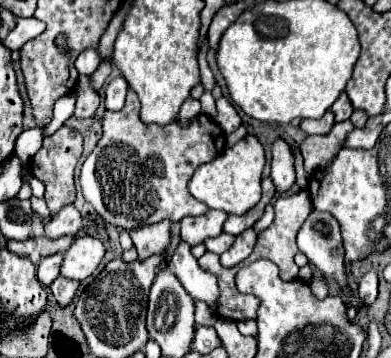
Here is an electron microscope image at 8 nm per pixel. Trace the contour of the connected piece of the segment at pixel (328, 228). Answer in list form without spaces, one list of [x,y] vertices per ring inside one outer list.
[[[312,210],[296,234],[296,244],[310,264],[326,278],[336,280],[344,288],[344,294],[348,294],[340,224],[330,212]]]

